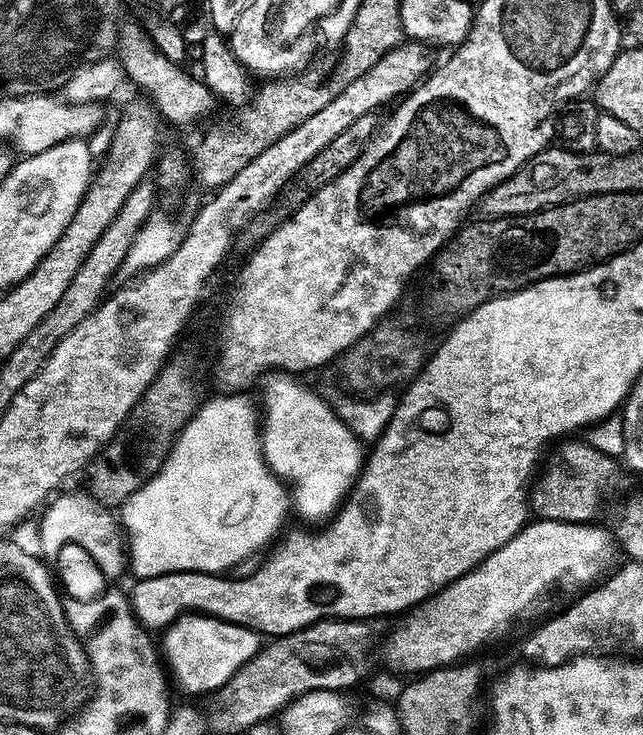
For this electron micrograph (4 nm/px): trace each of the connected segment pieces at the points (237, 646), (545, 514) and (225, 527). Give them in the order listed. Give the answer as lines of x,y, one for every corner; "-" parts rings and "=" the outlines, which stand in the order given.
184,613
163,633
162,654
173,681
190,694
219,691
229,678
262,647
261,635
252,628
203,613
=
568,438
559,445
548,465
535,477
530,488
530,512
542,520
557,520
567,524
586,524
595,521
604,500
604,491
616,476
617,461
607,456
584,438
=
220,394
224,396
216,396
211,400
211,398
205,399
203,403
201,403
200,409
197,410
194,415
190,418
190,422
185,426
185,428
178,433
176,437
176,444
175,446
170,450
170,454
166,458
166,462
161,466
161,468
158,470
158,474
156,476
151,476
147,480
146,483
142,485
140,489
137,490
137,492
134,493
133,496
130,497
129,500
124,501
122,505
122,511
124,511
124,520
122,516
122,528
123,531
126,533
126,544
127,547
130,549
130,568
133,568
134,571
140,572
143,570
143,568
152,568
148,570
191,570
193,572
211,572
213,574
224,574
227,573
229,570
227,568
232,568
235,566
235,564
240,564
243,562
243,560
248,560
251,558
252,555
255,554
256,551
259,550
260,547
263,546
264,543
267,542
267,540
275,541
277,539
276,531
280,528
280,523
284,520
284,511
289,511
290,508
290,492
287,487
278,479
275,474
271,472
271,470
268,468
268,463
264,461
264,452
260,448
260,433
262,431
261,425
258,423
258,412
256,409
256,412
254,409
252,409
252,404
250,401
247,400
246,397
244,397
244,394

